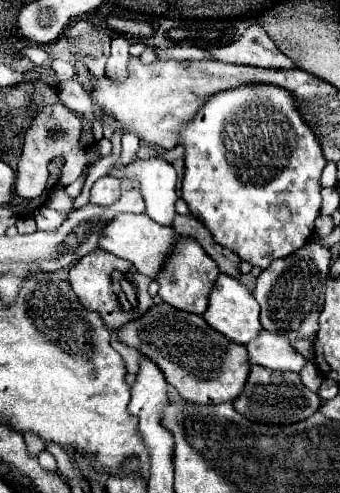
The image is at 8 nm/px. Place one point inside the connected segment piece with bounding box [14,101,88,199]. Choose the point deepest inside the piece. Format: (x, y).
(54, 133)

